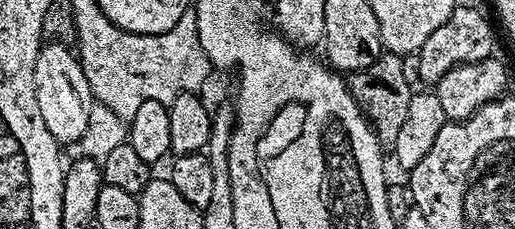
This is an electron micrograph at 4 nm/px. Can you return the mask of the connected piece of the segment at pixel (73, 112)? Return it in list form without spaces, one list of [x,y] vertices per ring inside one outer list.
[[[43,43],[36,58],[34,81],[38,87],[40,114],[44,117],[44,126],[48,134],[57,140],[59,145],[77,145],[88,129],[89,112],[92,105],[88,78],[84,78],[82,64],[73,51],[62,44]]]

